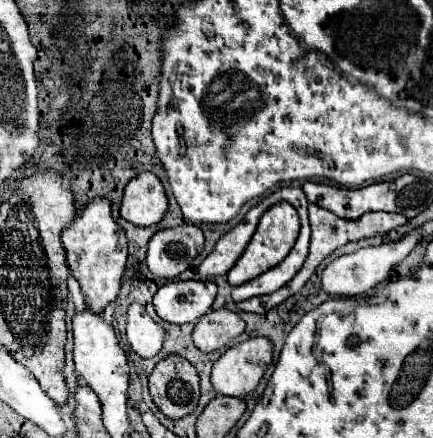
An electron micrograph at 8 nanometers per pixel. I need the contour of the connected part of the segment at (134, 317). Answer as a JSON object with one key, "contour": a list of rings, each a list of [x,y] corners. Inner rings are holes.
{"contour":[[[131,304],[127,310],[127,342],[141,358],[153,358],[163,346],[165,330],[151,320],[141,304]]]}

